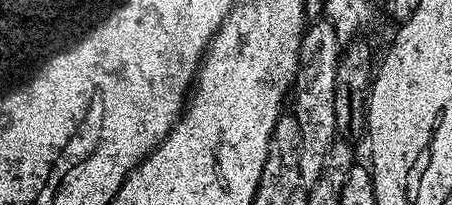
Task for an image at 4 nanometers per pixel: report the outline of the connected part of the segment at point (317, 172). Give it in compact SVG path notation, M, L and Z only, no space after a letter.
M319 19L311 24L302 37L298 52L298 74L292 86L292 112L296 123L300 123L300 179L309 187L320 179L324 171L324 159L336 140L338 132L333 102L336 67L340 54L340 42L330 22Z

